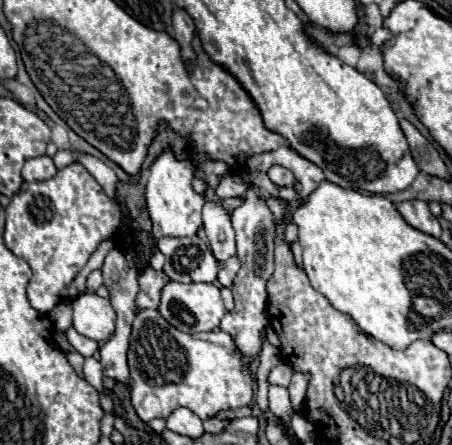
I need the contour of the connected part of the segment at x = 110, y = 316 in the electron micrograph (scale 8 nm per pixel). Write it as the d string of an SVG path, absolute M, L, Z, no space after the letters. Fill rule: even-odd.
M84 293L72 301L74 307L74 329L98 343L106 341L114 333L116 311L108 299L96 293Z

